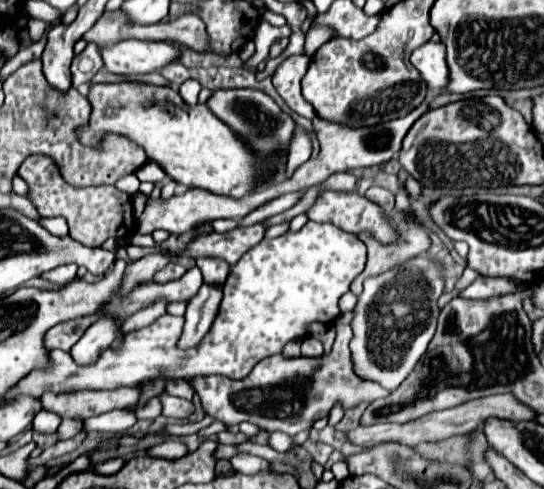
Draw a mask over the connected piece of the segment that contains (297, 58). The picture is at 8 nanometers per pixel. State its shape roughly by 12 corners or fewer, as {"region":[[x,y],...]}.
{"region":[[290,55],[272,81],[288,107],[310,119],[314,107],[300,93],[310,57]]}

